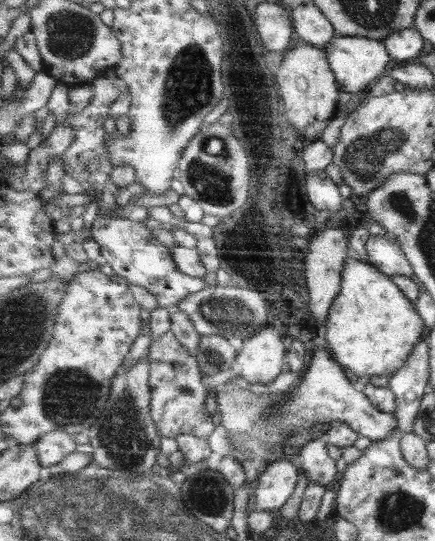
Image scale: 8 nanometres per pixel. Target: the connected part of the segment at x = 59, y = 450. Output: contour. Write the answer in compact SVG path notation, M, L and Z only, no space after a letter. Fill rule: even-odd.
M66 430L48 432L39 438L33 446L38 450L39 460L45 470L49 466L59 464L65 456L72 454L77 448L74 436Z

